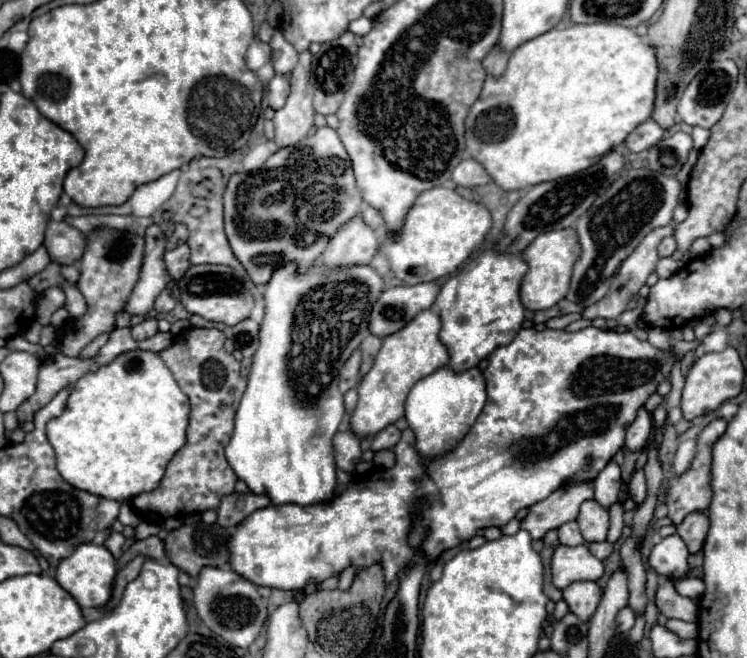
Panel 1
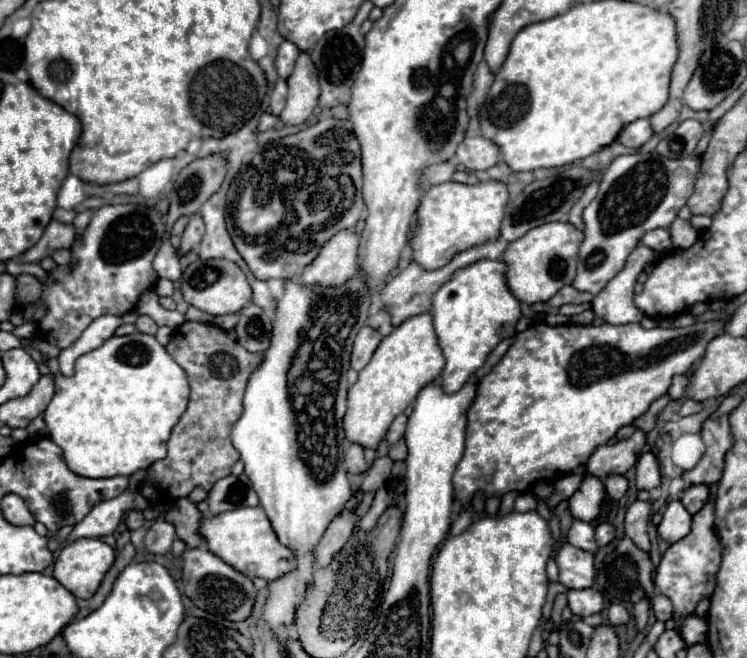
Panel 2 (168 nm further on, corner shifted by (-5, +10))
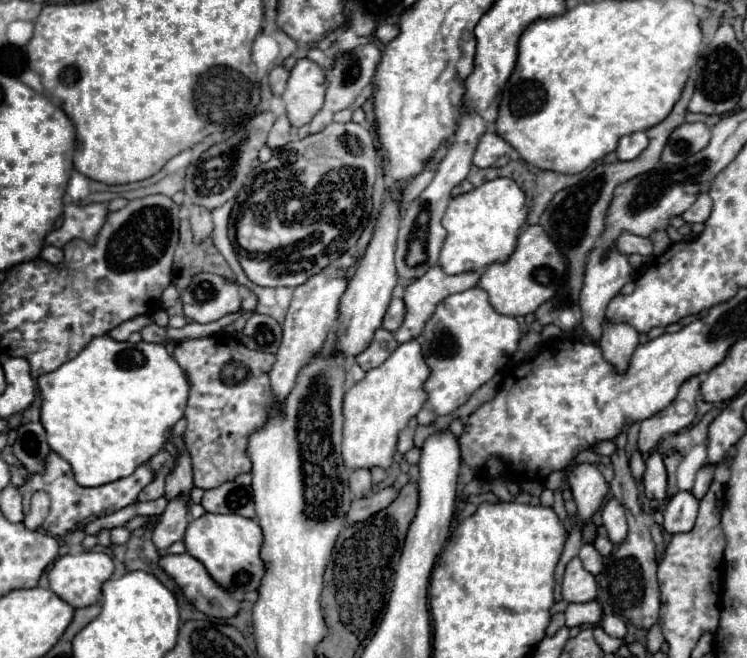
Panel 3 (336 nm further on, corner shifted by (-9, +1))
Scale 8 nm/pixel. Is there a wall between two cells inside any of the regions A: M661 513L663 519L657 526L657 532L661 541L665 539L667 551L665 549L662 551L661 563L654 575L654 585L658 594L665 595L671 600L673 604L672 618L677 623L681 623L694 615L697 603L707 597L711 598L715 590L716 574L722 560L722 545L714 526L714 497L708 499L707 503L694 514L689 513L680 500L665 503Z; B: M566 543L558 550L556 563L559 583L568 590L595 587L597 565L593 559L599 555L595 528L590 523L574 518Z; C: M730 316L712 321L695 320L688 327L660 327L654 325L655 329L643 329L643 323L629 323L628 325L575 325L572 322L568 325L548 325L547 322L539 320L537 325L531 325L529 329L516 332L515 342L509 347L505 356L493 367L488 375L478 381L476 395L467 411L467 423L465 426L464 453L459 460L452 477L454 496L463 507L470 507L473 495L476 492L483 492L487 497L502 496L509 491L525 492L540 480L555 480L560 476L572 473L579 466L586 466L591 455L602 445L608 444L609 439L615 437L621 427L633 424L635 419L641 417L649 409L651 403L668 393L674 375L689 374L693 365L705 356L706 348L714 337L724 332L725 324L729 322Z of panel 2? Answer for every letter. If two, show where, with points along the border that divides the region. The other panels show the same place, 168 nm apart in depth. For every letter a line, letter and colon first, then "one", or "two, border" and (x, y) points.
A: two, border (692, 514), (688, 532), (678, 540), (666, 545)
B: two, border (567, 542), (587, 550), (595, 556)
C: one

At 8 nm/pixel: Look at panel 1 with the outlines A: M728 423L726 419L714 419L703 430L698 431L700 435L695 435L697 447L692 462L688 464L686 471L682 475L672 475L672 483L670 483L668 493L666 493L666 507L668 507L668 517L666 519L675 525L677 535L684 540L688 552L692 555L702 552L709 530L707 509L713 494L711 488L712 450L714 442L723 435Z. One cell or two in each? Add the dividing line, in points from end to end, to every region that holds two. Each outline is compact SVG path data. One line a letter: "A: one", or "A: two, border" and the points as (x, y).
A: two, border (706, 512), (693, 511), (675, 526)

